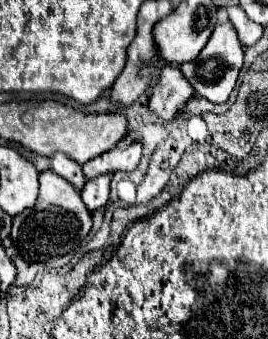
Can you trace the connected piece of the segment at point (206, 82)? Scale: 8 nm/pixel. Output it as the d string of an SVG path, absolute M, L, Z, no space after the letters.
M226 22L226 24L216 24L206 48L202 48L202 52L198 54L196 60L182 64L180 70L194 86L196 96L204 96L206 100L210 100L214 104L222 104L228 100L230 92L234 90L242 64L244 64L244 46L238 40L234 26L230 22Z

